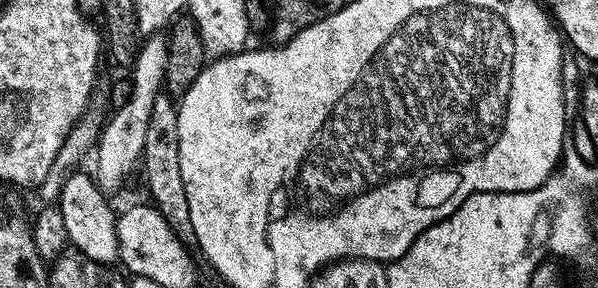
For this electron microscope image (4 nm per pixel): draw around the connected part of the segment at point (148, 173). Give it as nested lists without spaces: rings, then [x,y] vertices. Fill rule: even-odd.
[[[160,93],[154,102],[152,116],[146,129],[141,167],[145,169],[145,177],[151,189],[152,197],[150,196],[150,198],[157,204],[171,226],[176,229],[176,234],[184,242],[189,243],[194,240],[195,234],[192,229],[192,219],[189,217],[188,194],[185,193],[184,182],[181,178],[178,116],[176,102],[173,99],[171,101],[167,93]]]

